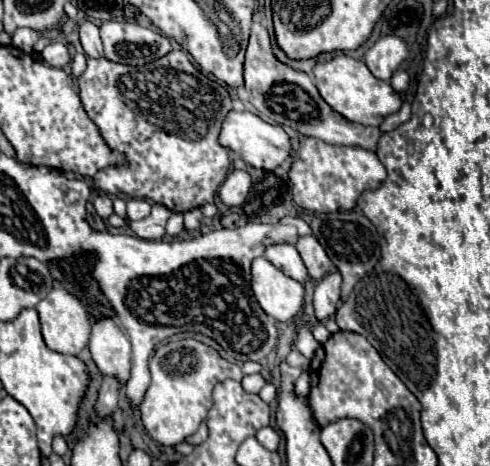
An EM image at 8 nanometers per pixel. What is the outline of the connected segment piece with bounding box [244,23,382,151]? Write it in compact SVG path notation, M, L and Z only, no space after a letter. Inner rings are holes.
M252 23L250 41L244 57L244 89L250 95L250 103L268 119L296 129L300 135L316 137L330 145L362 147L366 151L376 151L382 131L378 127L366 127L352 123L340 113L336 113L318 93L314 79L306 73L294 71L292 67L280 63L270 51L270 35L260 23Z

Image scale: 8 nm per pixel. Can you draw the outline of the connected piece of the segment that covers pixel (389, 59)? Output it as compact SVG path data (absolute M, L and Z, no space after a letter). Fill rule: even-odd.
M386 35L366 51L366 65L378 79L388 81L408 53L408 45L402 37Z

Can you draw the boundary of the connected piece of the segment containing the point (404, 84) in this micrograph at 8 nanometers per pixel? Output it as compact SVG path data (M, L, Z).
M398 69L398 71L394 73L394 77L390 79L390 85L392 85L398 93L404 93L404 91L408 89L408 73L402 71L402 69Z

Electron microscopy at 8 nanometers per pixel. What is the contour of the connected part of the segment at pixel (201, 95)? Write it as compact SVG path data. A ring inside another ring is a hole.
M174 49L144 67L120 65L104 57L88 59L86 71L78 77L78 87L88 117L98 125L98 129L102 129L108 145L128 157L128 165L108 167L94 175L94 185L98 189L112 195L122 193L136 199L150 199L174 213L214 203L214 195L230 169L228 149L218 143L218 135L222 121L232 111L232 99L220 83L206 77L192 65L186 51Z

